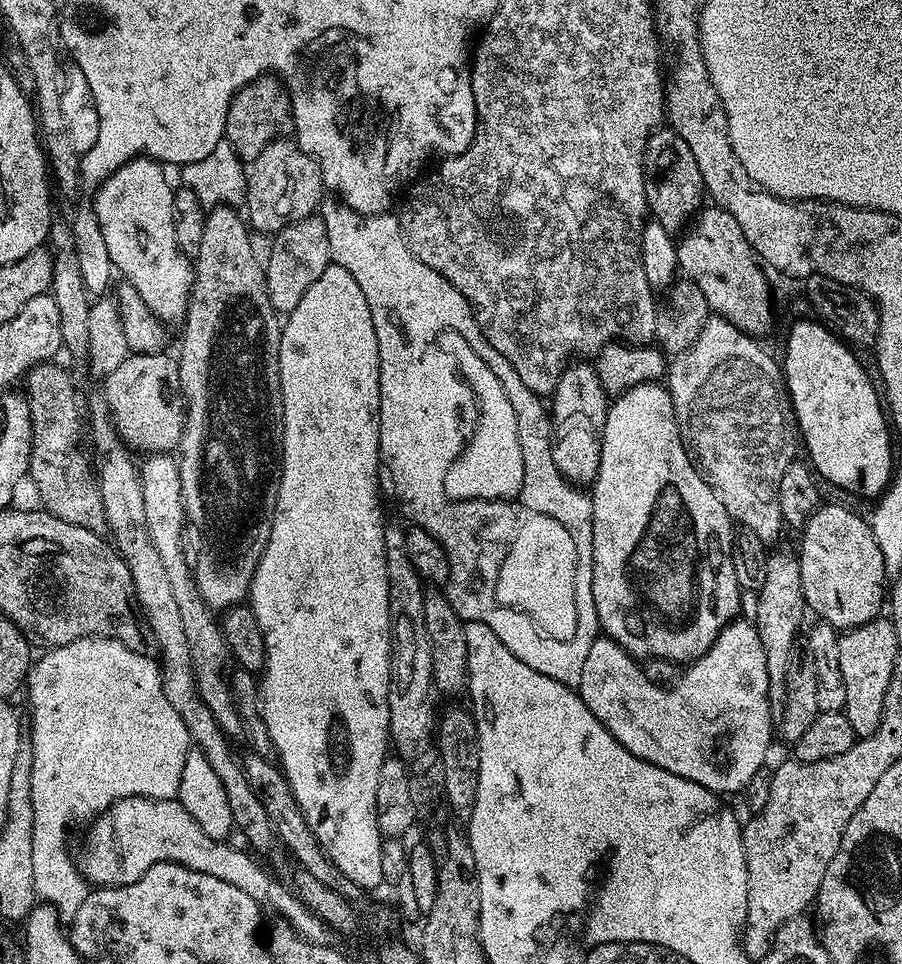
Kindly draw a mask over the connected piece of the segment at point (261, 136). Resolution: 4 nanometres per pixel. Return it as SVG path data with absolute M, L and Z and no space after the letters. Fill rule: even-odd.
M265 74L254 78L242 86L232 97L226 110L226 126L223 139L240 156L241 160L251 162L270 146L270 142L287 137L292 127L292 97L279 76Z

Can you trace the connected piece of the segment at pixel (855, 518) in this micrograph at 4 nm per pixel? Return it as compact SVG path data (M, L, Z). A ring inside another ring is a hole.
M828 504L816 509L812 513L812 517L805 522L802 529L804 537L800 540L800 552L798 551L798 559L800 562L800 581L802 582L802 590L804 591L804 603L809 609L812 608L817 612L819 619L825 624L831 624L837 630L847 630L849 628L857 628L866 622L877 619L881 615L880 607L886 604L886 573L884 571L884 559L882 558L882 550L878 550L878 542L872 533L872 525L867 519L864 520L856 512L851 512L848 508L843 508L840 504Z

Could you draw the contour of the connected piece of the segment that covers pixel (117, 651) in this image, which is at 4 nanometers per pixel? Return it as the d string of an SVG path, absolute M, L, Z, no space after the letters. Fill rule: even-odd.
M87 636L81 640L70 642L66 646L47 649L44 656L35 661L28 669L26 677L26 692L28 688L28 712L32 715L32 777L30 778L30 798L34 806L34 852L32 854L34 864L34 886L33 893L40 896L45 905L59 917L61 921L70 922L74 914L78 914L78 906L88 897L90 891L83 874L80 872L77 861L68 853L68 848L64 845L64 827L71 820L91 821L93 817L110 807L115 800L130 798L131 796L145 796L155 800L170 800L179 797L180 779L182 778L182 766L186 764L186 754L190 751L190 741L188 731L174 706L166 702L166 694L162 690L160 681L160 669L155 659L147 660L144 652L135 652L122 642L117 640L107 640L101 636Z

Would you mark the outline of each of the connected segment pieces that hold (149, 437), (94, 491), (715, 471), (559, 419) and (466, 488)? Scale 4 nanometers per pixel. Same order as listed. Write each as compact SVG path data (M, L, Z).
M163 351L130 354L109 376L103 377L102 399L108 406L116 433L129 449L168 454L179 449L186 405L180 390L180 365Z
M49 362L38 364L26 373L28 389L26 395L28 405L32 408L32 457L28 467L30 484L36 487L40 495L43 511L62 518L62 522L70 522L74 526L88 528L92 532L100 532L105 527L104 507L100 497L100 489L94 479L94 472L88 469L88 464L80 460L76 453L76 443L80 440L80 408L76 405L76 390L67 374L59 368L59 363Z
M709 315L705 325L702 326L701 333L697 341L685 353L671 357L670 363L666 368L666 387L676 415L676 424L680 427L680 437L688 450L688 455L692 457L695 465L700 470L700 475L714 490L718 502L726 510L726 514L739 527L754 530L758 538L762 538L765 546L772 546L772 543L780 536L780 528L785 527L782 518L782 510L778 506L778 486L782 486L782 474L786 474L786 466L790 466L797 459L796 448L798 452L798 429L796 427L796 415L792 409L792 399L788 393L788 385L784 382L784 374L781 365L763 348L759 339L747 336L742 330L738 330L730 322L726 322L721 316Z
M588 362L569 363L552 391L550 415L554 466L558 466L560 473L574 485L588 486L596 479L609 403L610 397L604 391L595 367Z
M443 331L438 337L441 352L448 357L457 372L463 376L470 386L472 395L476 398L478 415L474 420L474 427L467 437L466 443L460 449L460 455L456 461L446 470L446 494L451 500L483 500L485 502L508 502L508 499L519 497L522 478L524 477L524 463L522 462L522 450L518 446L518 425L514 419L514 409L510 407L510 401L506 399L506 390L502 390L502 382L494 375L494 370L486 366L482 356L474 354L457 332Z

